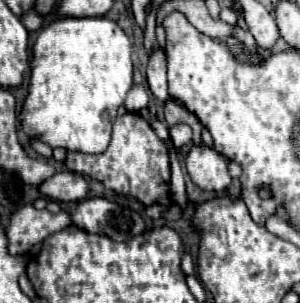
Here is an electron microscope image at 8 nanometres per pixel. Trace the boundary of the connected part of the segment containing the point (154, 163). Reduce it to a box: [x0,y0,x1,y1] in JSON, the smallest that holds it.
[66,113,172,205]

